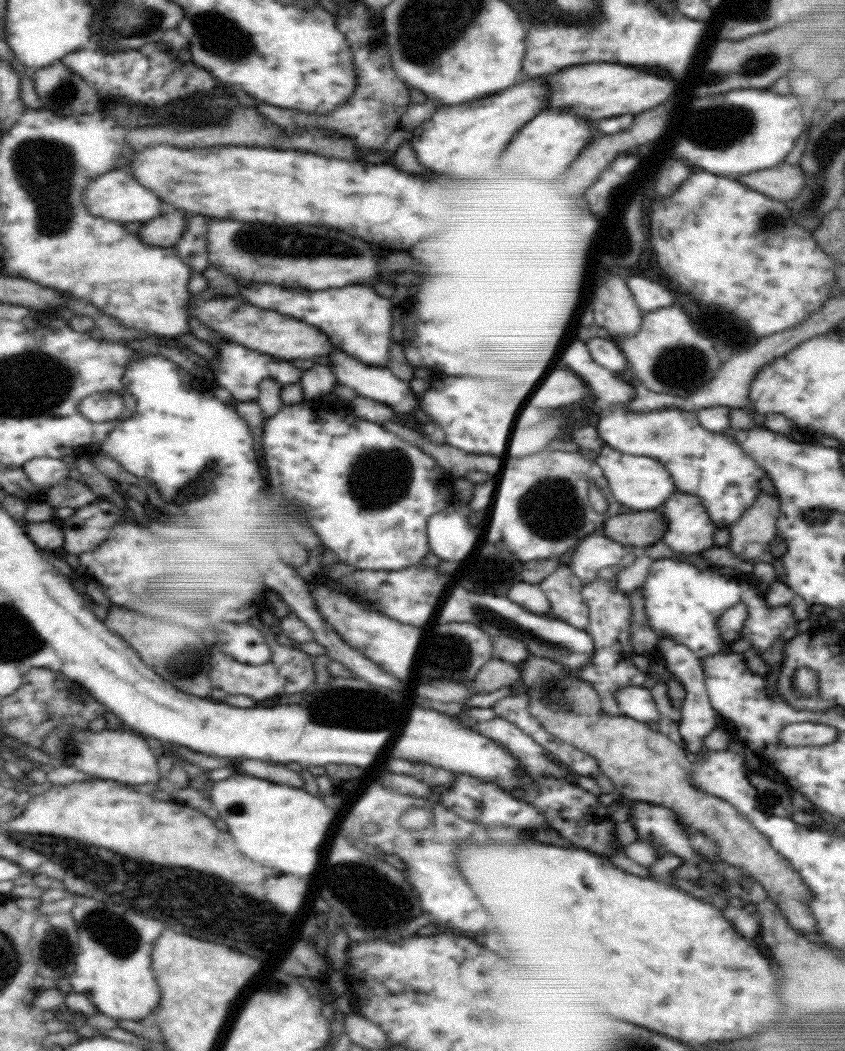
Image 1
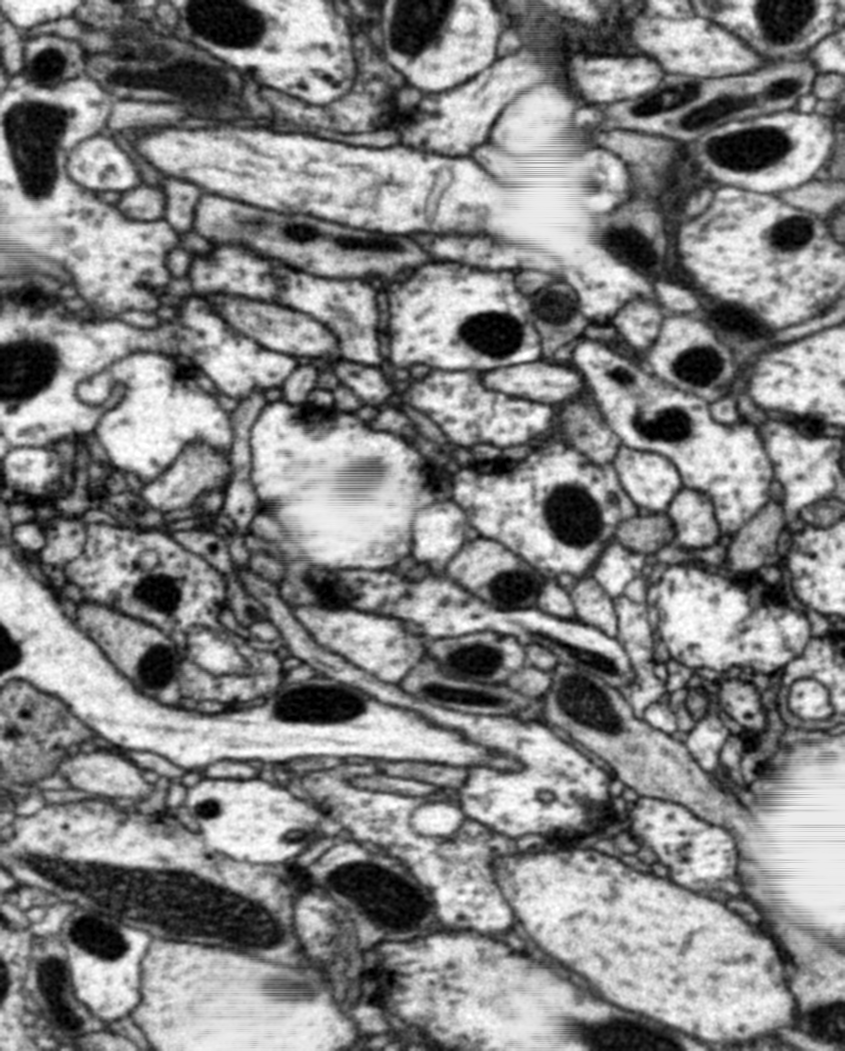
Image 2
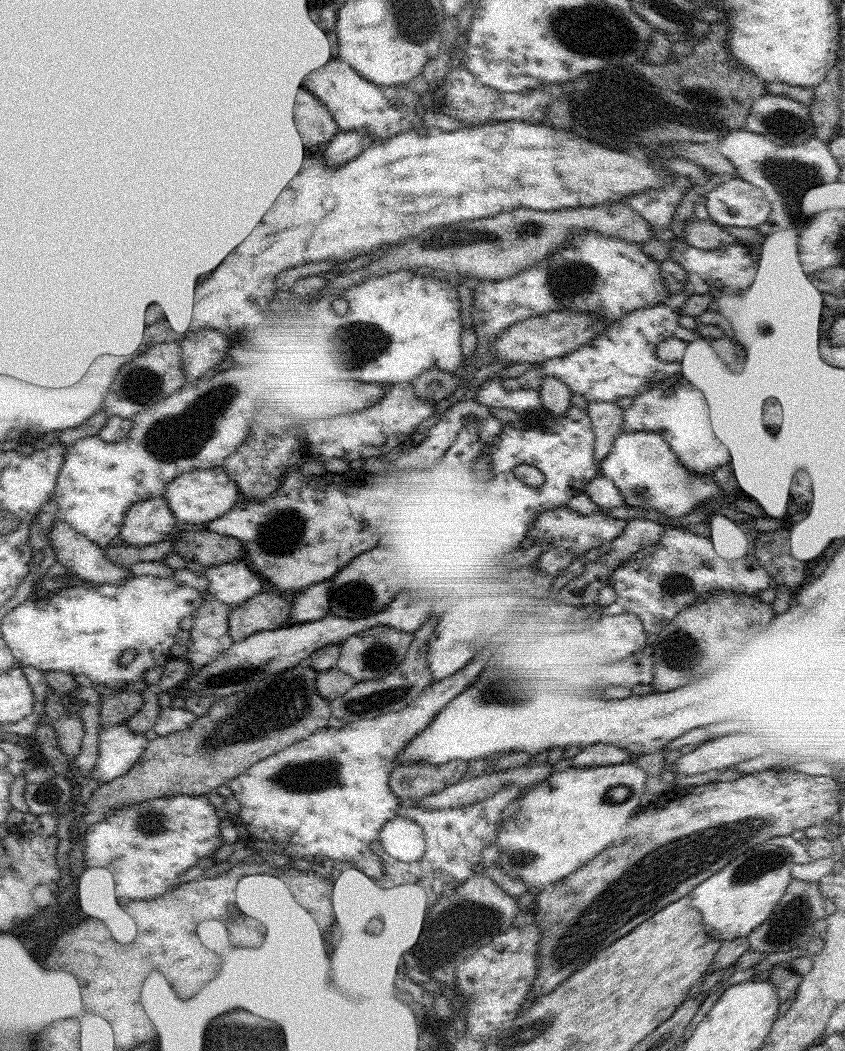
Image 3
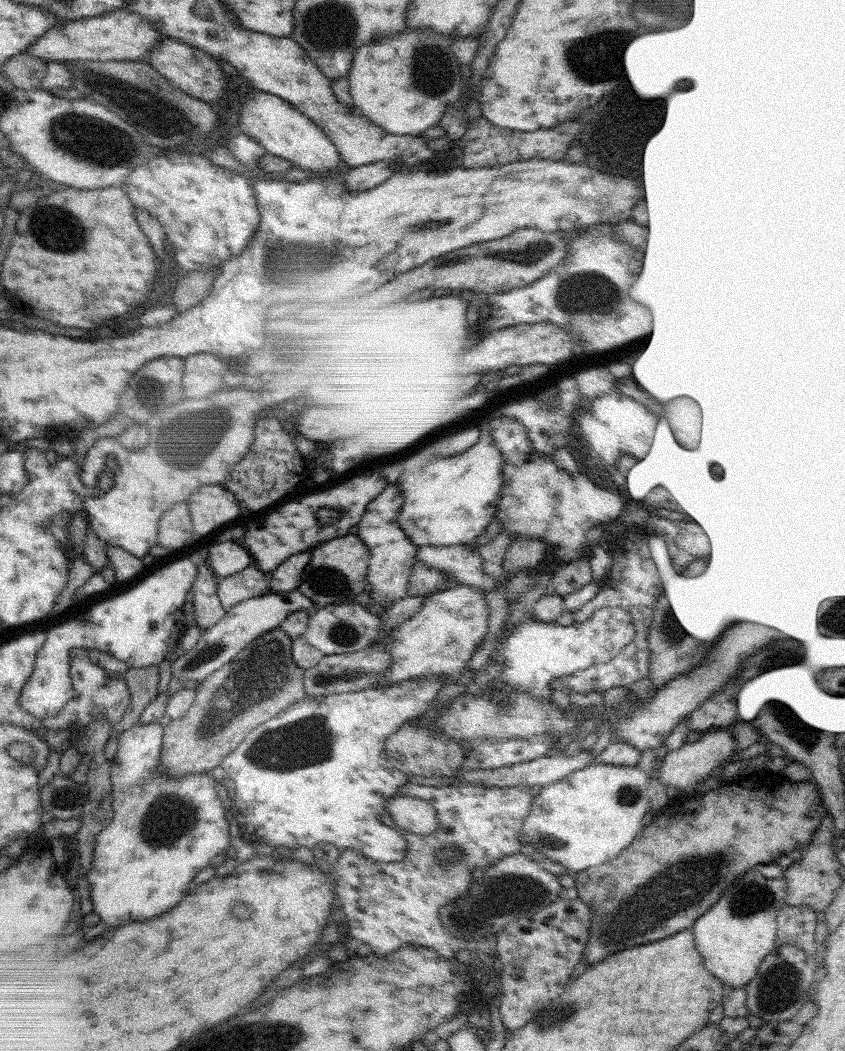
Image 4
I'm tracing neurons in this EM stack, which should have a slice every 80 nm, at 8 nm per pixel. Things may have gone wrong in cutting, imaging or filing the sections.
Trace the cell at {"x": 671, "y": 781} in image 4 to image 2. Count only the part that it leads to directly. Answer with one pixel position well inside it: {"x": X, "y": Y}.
{"x": 110, "y": 774}

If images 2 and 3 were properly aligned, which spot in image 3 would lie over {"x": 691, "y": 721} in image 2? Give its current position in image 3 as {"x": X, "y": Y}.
{"x": 137, "y": 720}

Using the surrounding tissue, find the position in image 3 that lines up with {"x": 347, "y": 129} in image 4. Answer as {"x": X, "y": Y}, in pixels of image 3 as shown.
{"x": 338, "y": 89}

